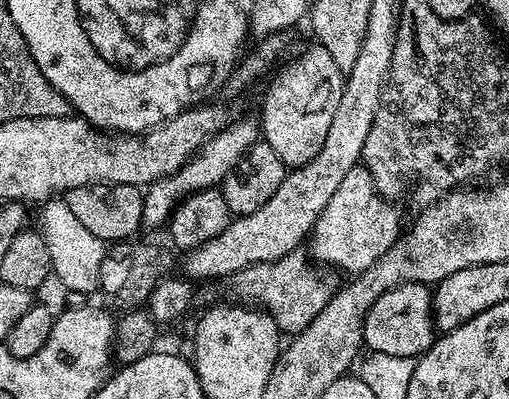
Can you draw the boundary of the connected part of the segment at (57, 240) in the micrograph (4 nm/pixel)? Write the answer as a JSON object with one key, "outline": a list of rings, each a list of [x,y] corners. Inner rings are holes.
{"outline":[[[52,198],[46,201],[42,208],[41,231],[45,238],[45,246],[49,246],[54,279],[59,279],[71,292],[98,293],[101,270],[105,266],[105,241],[97,238],[97,234],[91,233],[90,230],[85,230],[85,226],[81,226],[80,220],[73,215],[73,210],[69,210],[66,199]]]}

